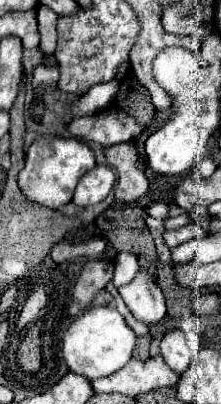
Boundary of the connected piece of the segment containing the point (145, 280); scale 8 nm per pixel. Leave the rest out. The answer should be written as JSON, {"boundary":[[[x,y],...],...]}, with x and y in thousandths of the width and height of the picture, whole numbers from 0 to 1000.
{"boundary":[[[633,666],[615,691],[543,710],[534,725],[552,730],[588,775],[661,804],[697,804],[751,780],[742,730],[661,666]]]}

